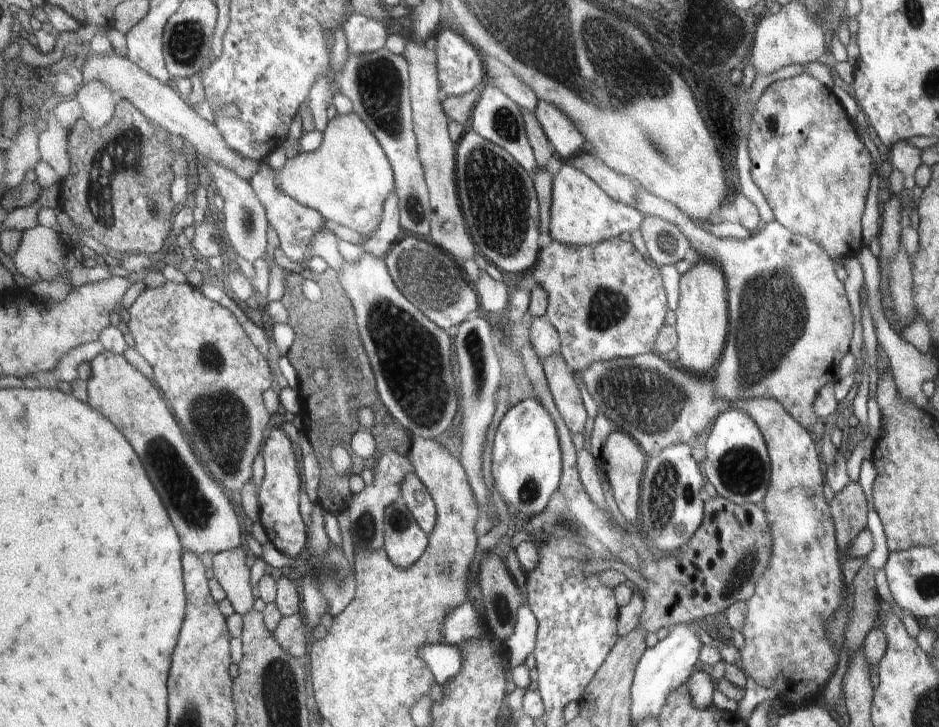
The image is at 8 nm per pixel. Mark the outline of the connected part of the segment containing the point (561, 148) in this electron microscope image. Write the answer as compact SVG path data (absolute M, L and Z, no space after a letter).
M541 100L535 113L560 156L571 159L589 148L585 134L561 106Z

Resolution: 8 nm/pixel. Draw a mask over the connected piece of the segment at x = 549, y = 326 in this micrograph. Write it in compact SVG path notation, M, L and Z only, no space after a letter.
M538 317L533 321L530 329L530 342L542 360L563 354L563 342L560 331L545 317Z

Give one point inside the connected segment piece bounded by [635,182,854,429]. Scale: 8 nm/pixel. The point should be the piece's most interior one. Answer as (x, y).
(778, 277)

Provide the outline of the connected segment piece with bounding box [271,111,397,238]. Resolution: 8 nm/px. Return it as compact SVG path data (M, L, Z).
M356 111L330 121L320 150L300 153L283 169L272 165L271 172L284 193L319 210L334 225L347 226L368 238L381 228L386 203L397 190L397 174L387 150Z

